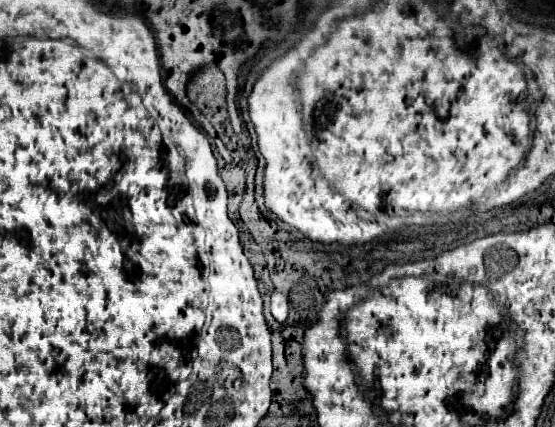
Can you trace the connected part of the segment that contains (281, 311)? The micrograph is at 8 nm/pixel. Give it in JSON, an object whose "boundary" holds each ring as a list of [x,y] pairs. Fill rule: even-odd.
{"boundary":[[[277,291],[272,292],[270,296],[270,309],[273,317],[278,323],[285,323],[289,314],[289,306],[288,297]]]}

